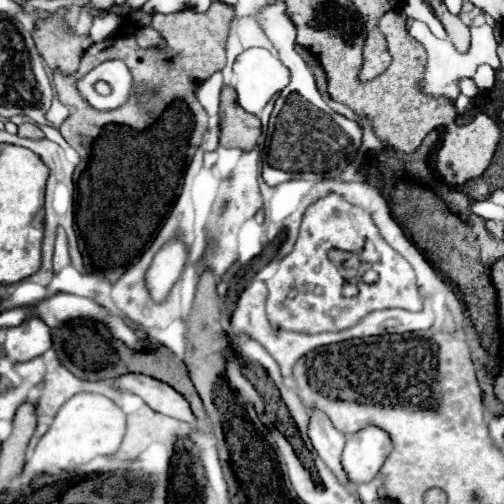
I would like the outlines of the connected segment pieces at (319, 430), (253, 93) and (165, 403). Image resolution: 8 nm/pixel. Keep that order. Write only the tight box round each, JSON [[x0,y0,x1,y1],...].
[[308,411,348,485],[230,49,290,115],[116,373,196,425]]

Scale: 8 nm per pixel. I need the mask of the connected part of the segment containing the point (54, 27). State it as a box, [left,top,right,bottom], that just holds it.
[34,7,92,73]

